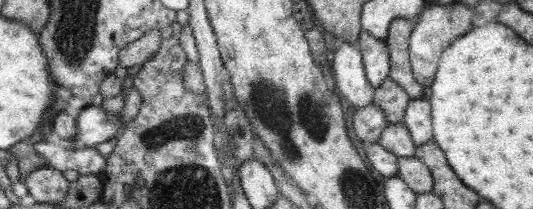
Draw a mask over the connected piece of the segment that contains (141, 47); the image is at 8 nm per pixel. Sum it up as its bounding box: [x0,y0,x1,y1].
[119,29,163,68]

